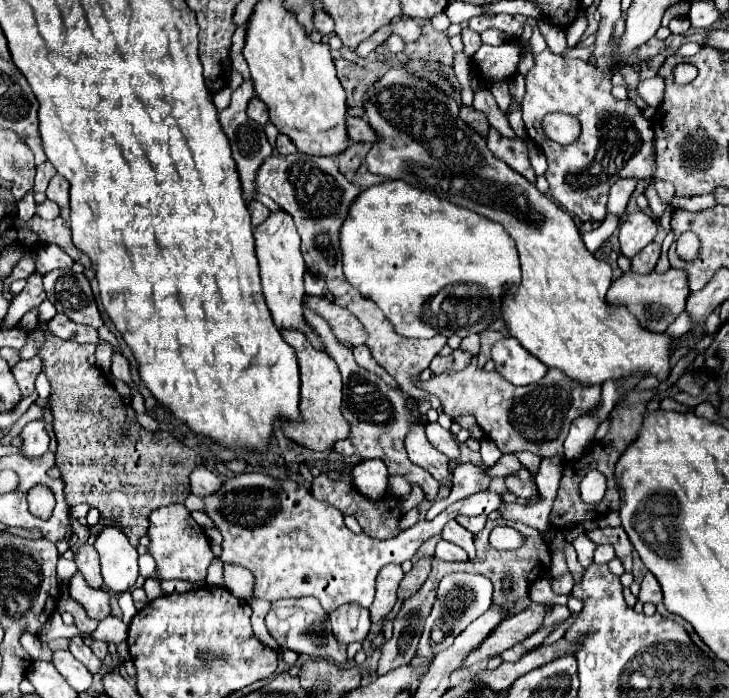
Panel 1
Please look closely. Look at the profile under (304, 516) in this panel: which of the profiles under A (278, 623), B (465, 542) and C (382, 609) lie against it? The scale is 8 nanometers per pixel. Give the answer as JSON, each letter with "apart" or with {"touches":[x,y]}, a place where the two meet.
{"A":{"touches":[306,596]},"B":{"touches":[446,524]},"C":{"touches":[375,581]}}

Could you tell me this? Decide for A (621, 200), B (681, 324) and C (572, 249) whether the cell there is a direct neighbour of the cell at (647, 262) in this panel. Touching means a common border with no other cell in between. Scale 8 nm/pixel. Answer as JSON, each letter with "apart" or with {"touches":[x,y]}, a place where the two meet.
{"A":"apart","B":"apart","C":"apart"}

